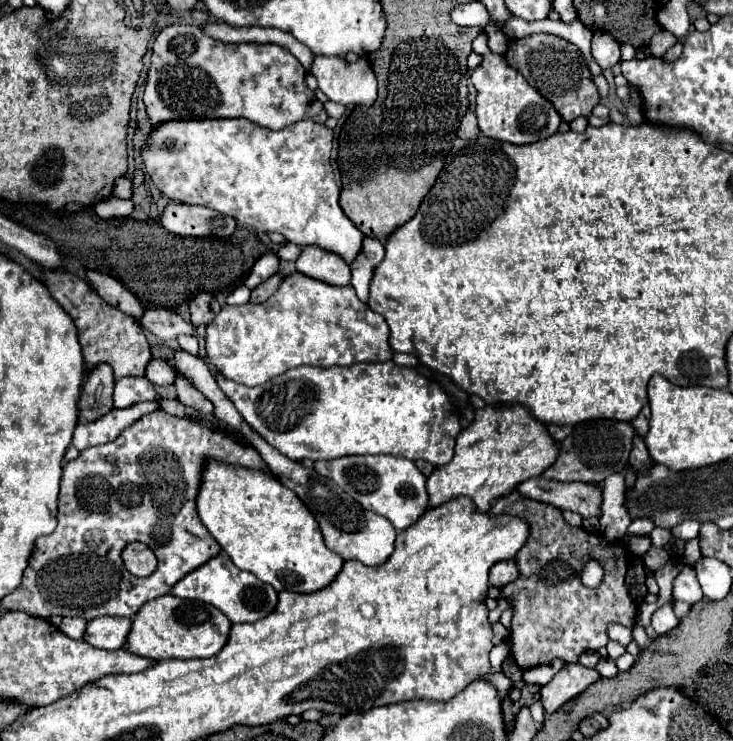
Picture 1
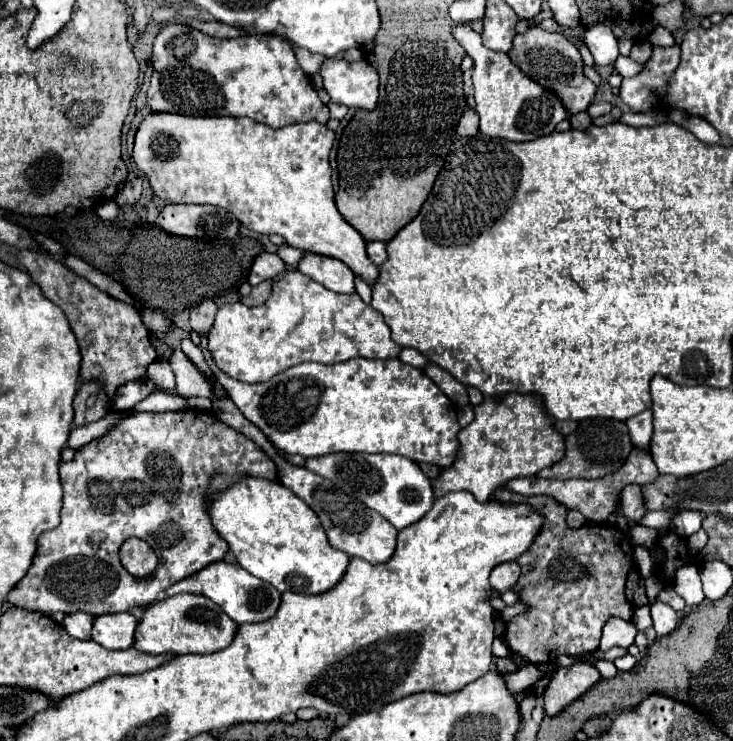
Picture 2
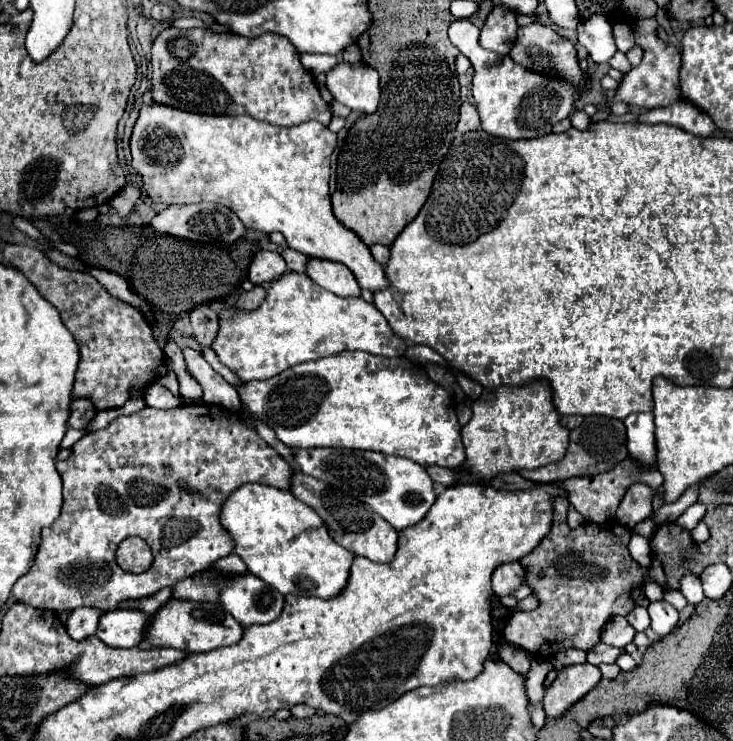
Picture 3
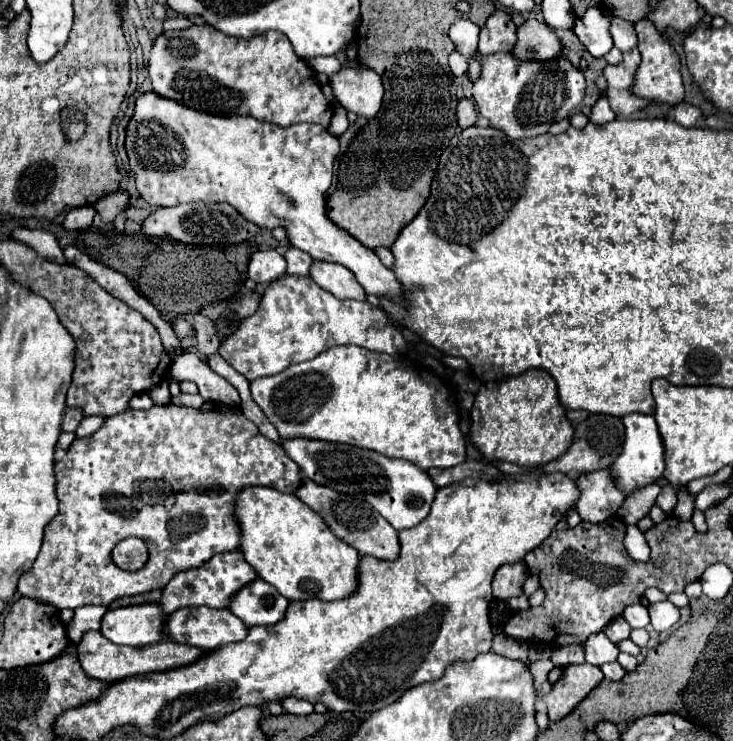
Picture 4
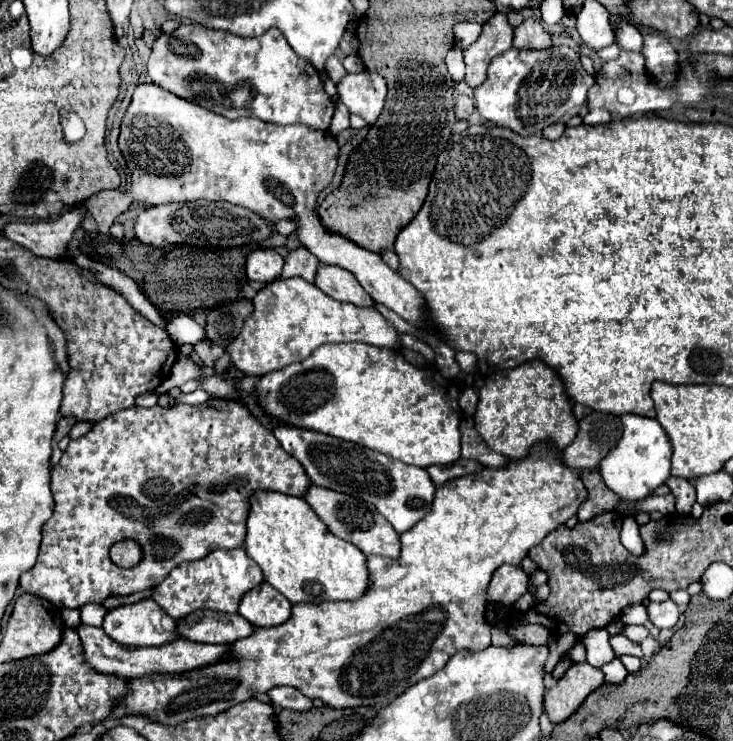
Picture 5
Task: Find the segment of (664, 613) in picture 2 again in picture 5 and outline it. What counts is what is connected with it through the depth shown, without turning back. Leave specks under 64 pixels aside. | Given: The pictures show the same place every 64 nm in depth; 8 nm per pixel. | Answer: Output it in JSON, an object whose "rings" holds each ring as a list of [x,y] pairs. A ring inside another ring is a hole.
{"rings":[[[672,600],[648,604],[648,618],[656,628],[672,628],[678,622],[678,616],[680,610]]]}

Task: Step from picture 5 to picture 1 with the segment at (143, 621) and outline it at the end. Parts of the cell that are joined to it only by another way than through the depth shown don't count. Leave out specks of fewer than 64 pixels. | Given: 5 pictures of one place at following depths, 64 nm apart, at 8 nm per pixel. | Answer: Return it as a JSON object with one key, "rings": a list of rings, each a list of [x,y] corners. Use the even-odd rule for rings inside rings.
{"rings":[[[102,616],[96,620],[90,620],[86,626],[84,640],[92,644],[94,648],[102,650],[120,650],[126,646],[128,632],[132,628],[130,618],[118,618],[118,616]]]}

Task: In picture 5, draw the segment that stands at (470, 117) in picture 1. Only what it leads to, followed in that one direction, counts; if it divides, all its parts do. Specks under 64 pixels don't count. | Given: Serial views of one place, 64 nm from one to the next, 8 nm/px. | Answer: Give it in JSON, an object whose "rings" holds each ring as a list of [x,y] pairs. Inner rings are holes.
{"rings":[[[460,94],[456,98],[456,116],[458,118],[466,118],[472,112],[474,112],[474,100],[470,96],[466,96],[466,94]]]}

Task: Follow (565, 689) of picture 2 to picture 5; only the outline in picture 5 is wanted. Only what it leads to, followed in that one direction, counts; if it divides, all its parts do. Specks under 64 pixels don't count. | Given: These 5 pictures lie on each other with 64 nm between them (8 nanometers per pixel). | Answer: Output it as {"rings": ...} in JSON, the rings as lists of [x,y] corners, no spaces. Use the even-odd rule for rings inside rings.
{"rings":[[[586,662],[568,668],[566,674],[558,680],[558,684],[546,694],[544,706],[550,722],[560,724],[566,718],[570,718],[586,700],[586,696],[598,690],[602,684],[604,684],[602,670]]]}

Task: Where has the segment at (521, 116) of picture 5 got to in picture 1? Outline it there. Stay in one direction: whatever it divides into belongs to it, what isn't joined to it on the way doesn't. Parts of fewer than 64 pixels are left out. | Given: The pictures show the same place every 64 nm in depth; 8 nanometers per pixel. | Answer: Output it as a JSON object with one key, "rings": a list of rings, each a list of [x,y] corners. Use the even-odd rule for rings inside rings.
{"rings":[[[478,34],[472,40],[472,50],[482,56],[480,66],[472,72],[472,84],[478,92],[476,96],[476,116],[478,116],[478,126],[480,132],[488,138],[502,140],[502,142],[512,142],[512,144],[528,144],[528,142],[538,142],[542,138],[548,138],[556,134],[560,126],[560,116],[556,108],[552,108],[552,102],[548,102],[536,88],[532,88],[520,72],[514,68],[508,68],[508,62],[504,60],[502,54],[492,52],[486,46],[486,34]]]}

